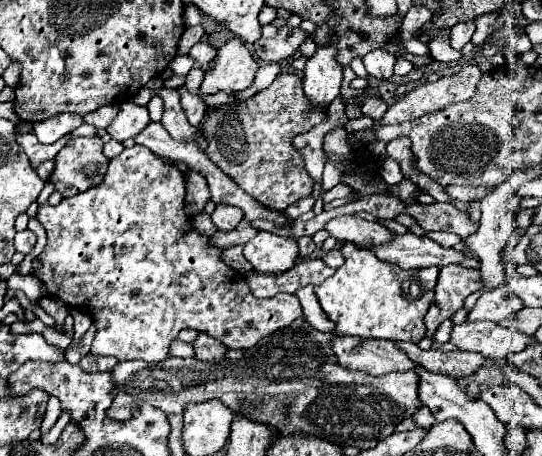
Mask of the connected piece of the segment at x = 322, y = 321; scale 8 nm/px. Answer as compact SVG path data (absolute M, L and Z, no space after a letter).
M308 285L308 287L302 287L298 289L298 299L300 299L300 305L302 305L302 311L304 311L304 317L306 321L314 327L314 329L320 329L320 331L334 331L334 323L326 317L326 313L322 313L320 305L318 305L318 299L314 295L314 287Z

